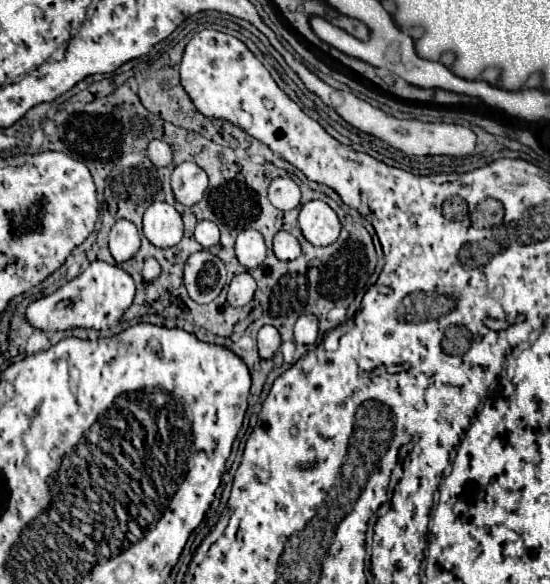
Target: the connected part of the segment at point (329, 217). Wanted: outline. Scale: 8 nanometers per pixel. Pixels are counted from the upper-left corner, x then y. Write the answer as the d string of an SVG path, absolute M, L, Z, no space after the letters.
M312 200L302 206L298 224L302 236L314 246L328 246L340 234L340 220L336 212L326 202L320 200Z

